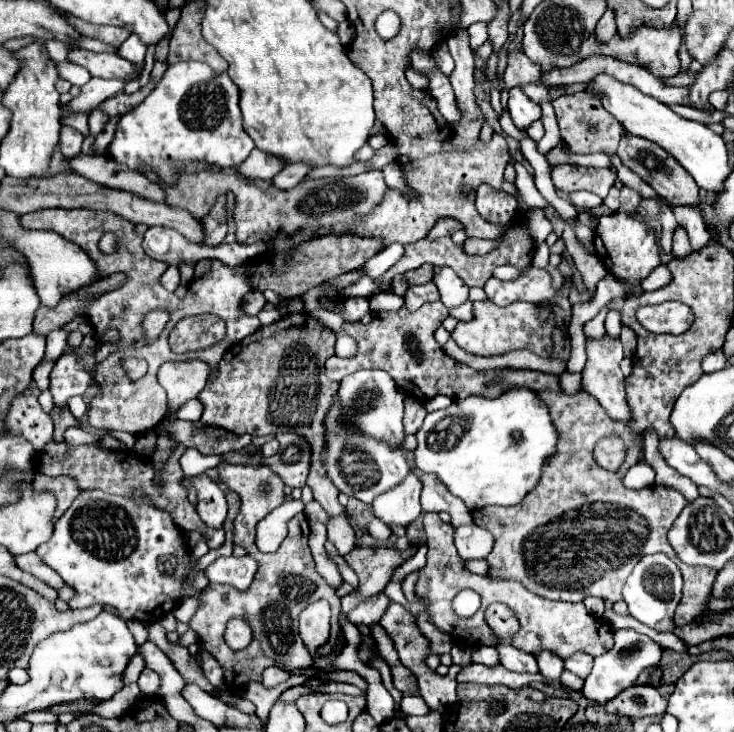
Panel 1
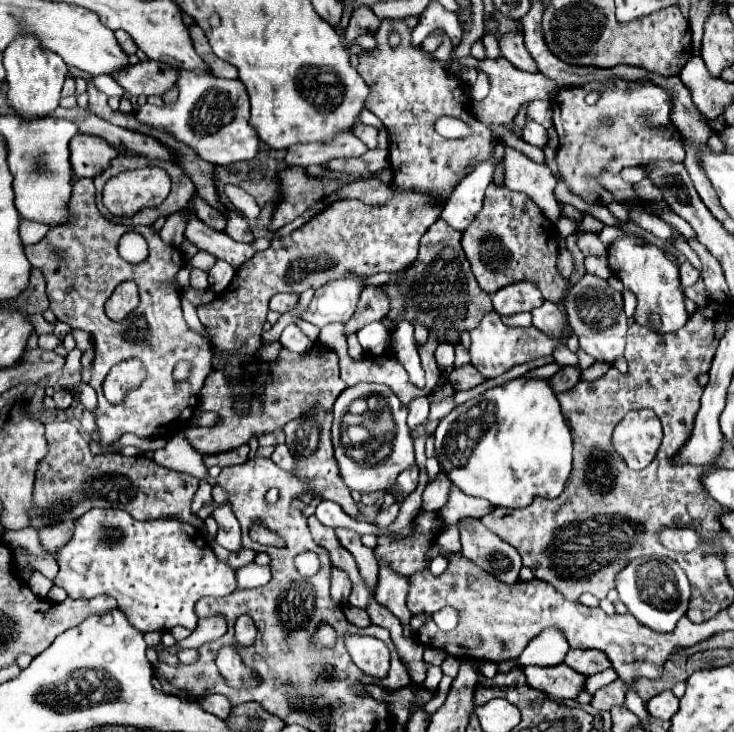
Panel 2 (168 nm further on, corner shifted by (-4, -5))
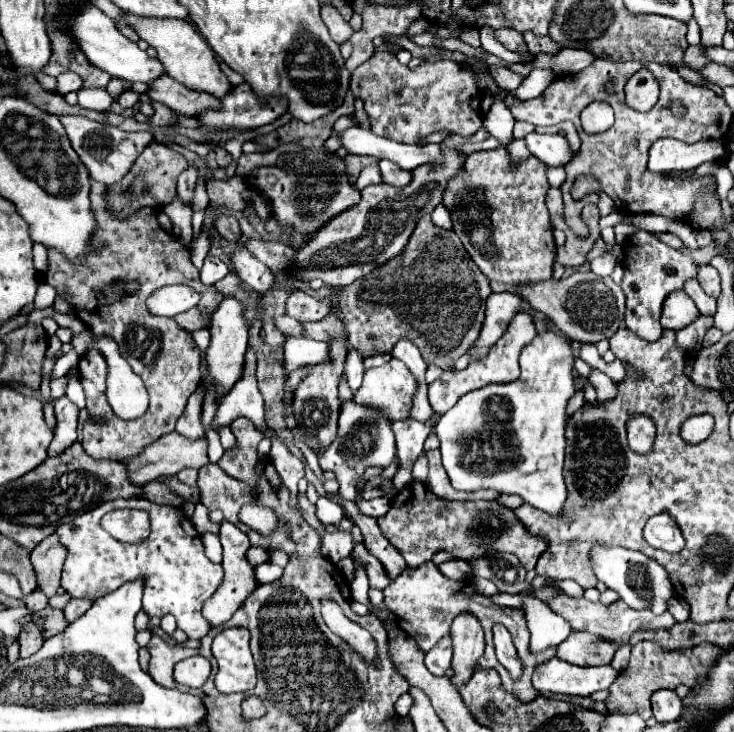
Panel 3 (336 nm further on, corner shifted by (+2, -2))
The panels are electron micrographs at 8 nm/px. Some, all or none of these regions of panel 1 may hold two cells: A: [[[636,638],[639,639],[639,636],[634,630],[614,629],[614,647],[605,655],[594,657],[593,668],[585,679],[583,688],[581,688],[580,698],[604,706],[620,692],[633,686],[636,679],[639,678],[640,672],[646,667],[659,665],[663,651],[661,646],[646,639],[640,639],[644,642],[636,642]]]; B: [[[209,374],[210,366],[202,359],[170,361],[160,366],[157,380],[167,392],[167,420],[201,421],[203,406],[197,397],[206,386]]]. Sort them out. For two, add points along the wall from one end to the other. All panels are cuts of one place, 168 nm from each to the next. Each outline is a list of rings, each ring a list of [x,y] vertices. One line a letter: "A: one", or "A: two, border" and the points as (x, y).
A: one
B: two, border (196, 398), (188, 399), (175, 412), (177, 418)

